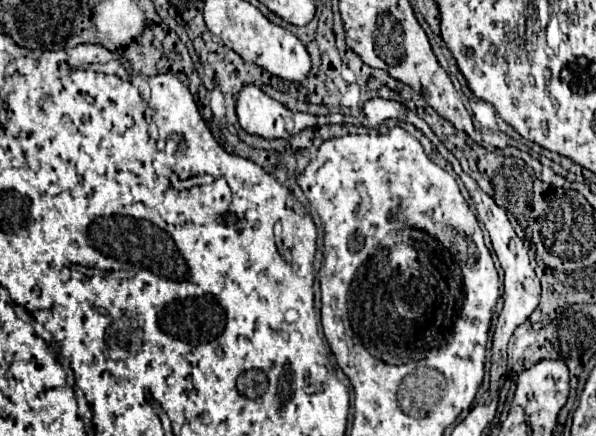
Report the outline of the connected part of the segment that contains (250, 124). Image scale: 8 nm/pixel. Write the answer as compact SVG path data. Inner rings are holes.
M248 84L240 90L238 100L236 100L236 114L240 120L240 126L250 132L250 134L258 134L262 138L290 138L292 134L308 128L308 126L318 126L318 124L342 124L348 122L350 118L346 118L344 114L328 114L320 120L320 116L312 116L306 112L288 112L288 108L284 108L280 102L276 102L274 98L270 98L266 92L262 92L258 86Z

